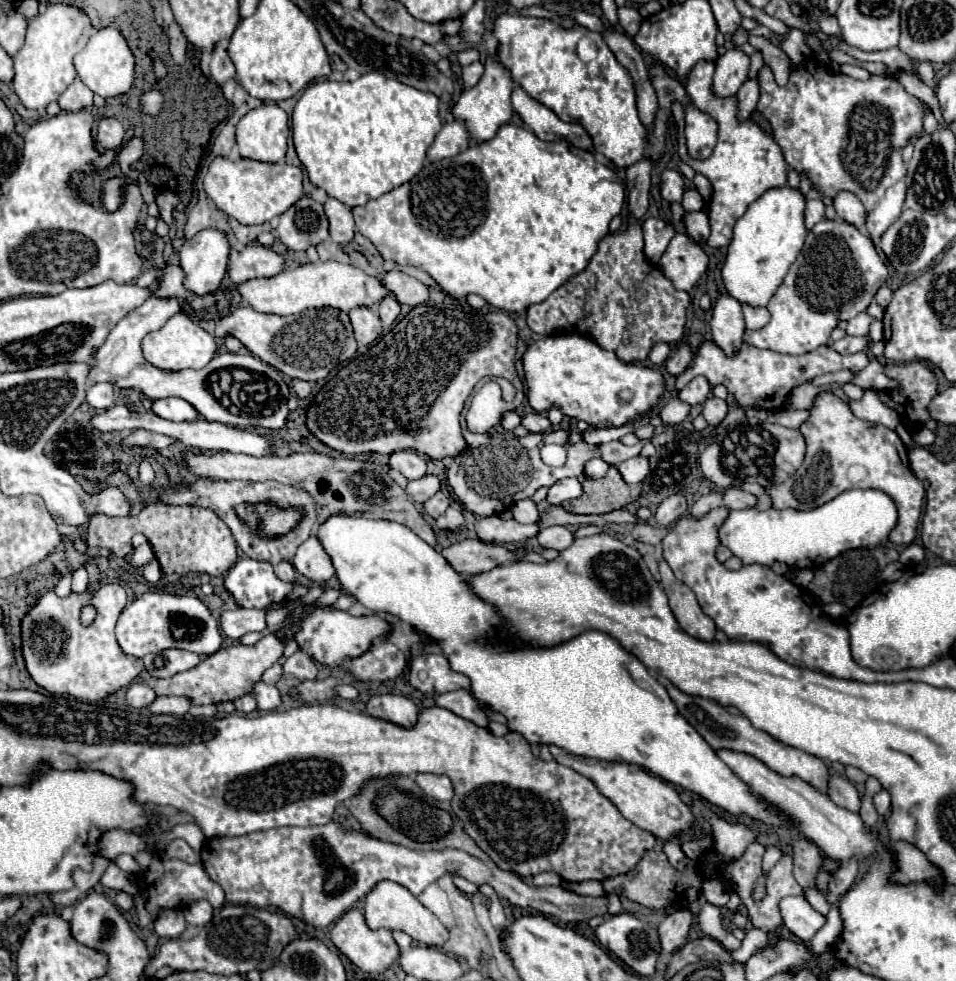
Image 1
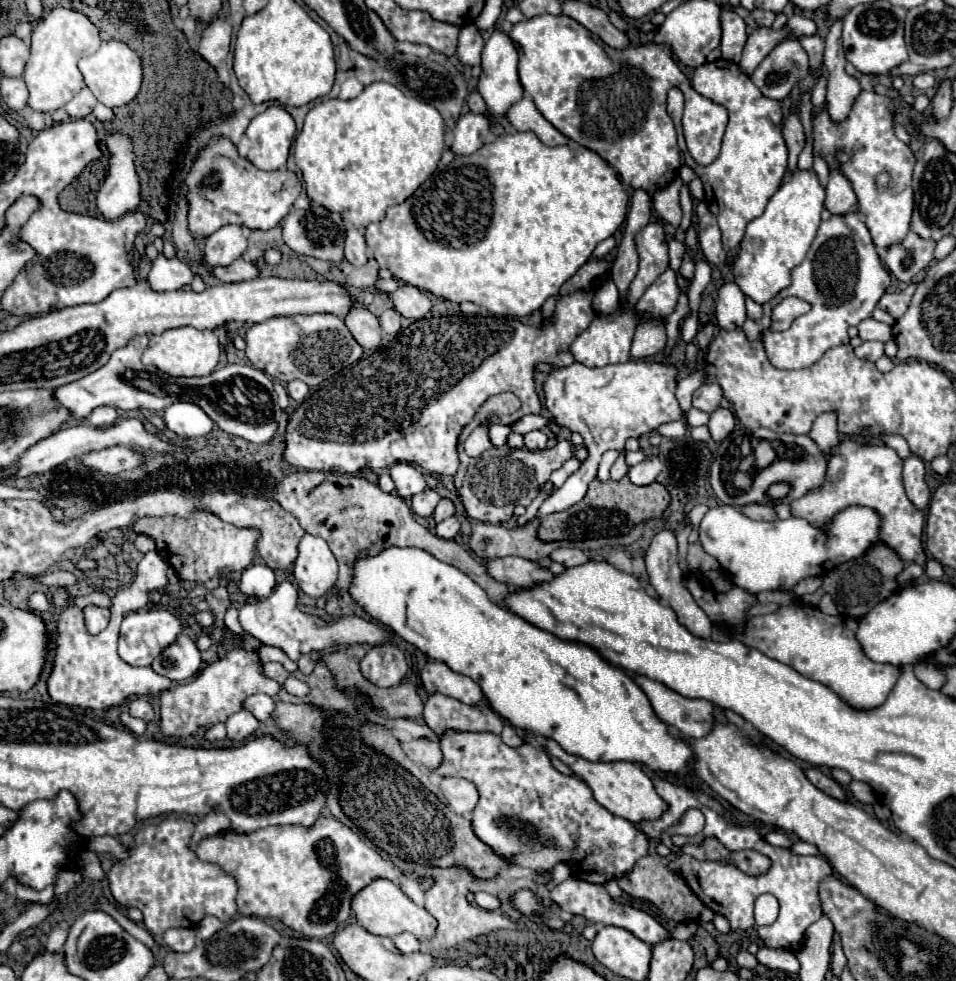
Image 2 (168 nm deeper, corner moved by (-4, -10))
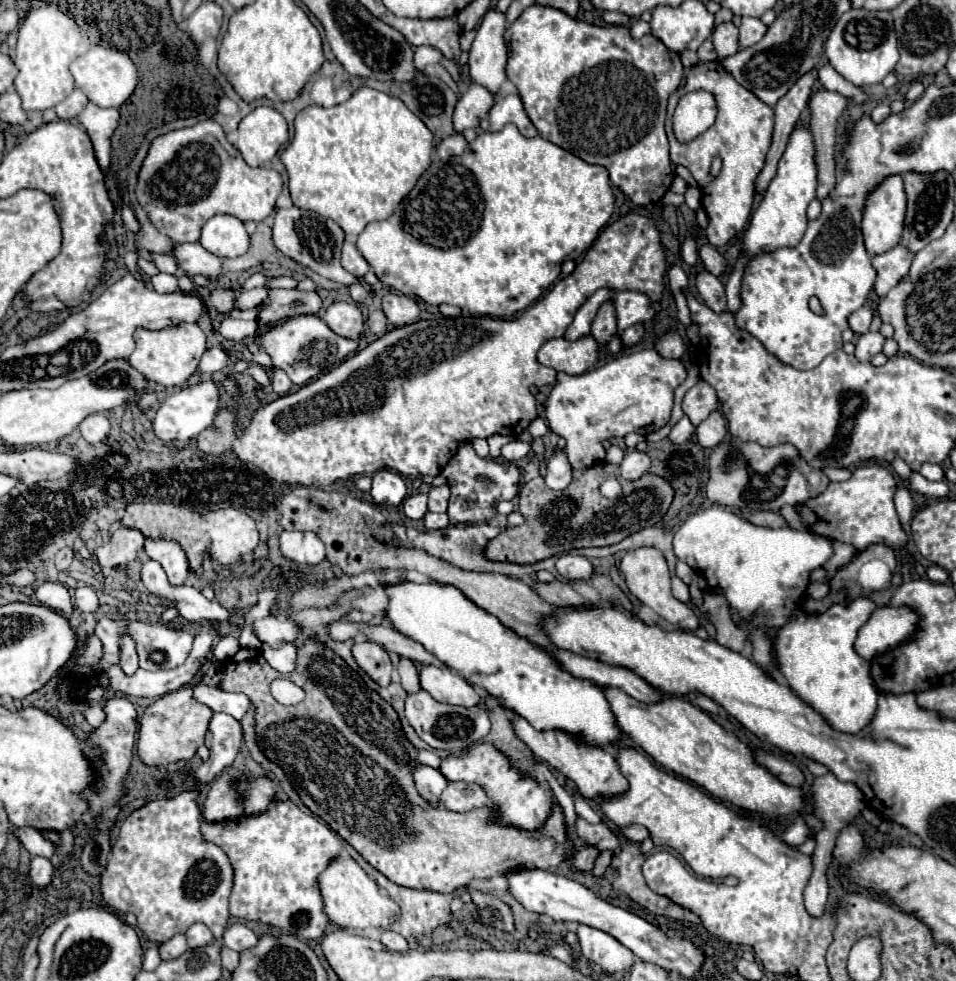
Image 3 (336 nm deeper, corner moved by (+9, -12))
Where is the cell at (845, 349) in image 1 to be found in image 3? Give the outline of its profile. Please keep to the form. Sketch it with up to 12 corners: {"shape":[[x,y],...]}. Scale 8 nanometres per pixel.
{"shape":[[865,333],[855,341],[855,357],[871,361],[883,347],[881,333]]}

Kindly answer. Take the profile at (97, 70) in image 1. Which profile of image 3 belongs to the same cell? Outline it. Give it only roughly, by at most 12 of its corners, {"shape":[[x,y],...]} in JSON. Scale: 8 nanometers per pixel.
{"shape":[[95,45],[71,75],[99,107],[119,107],[135,89],[133,61]]}

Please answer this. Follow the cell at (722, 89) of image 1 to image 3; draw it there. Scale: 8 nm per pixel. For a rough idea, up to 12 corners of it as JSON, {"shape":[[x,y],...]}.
{"shape":[[743,17],[739,49],[753,47],[767,27],[755,17]]}

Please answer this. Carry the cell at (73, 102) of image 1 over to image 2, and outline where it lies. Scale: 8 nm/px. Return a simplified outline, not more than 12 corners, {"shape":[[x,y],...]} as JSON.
{"shape":[[84,87],[64,105],[70,117],[90,117],[98,99]]}

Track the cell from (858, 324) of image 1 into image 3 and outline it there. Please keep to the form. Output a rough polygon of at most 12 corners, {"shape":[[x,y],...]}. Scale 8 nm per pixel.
{"shape":[[863,305],[849,317],[849,327],[855,335],[869,331],[873,311]]}

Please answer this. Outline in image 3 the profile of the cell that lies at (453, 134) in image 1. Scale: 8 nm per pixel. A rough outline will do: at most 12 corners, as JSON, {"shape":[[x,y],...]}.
{"shape":[[471,83],[453,113],[455,131],[477,129],[495,99]]}

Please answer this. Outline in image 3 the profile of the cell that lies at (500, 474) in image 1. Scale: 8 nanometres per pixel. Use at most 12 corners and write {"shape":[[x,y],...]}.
{"shape":[[461,443],[441,475],[453,525],[489,523],[521,473]]}

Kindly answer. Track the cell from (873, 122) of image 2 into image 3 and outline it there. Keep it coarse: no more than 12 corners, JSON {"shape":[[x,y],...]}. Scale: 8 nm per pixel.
{"shape":[[901,175],[883,179],[865,199],[861,231],[867,253],[901,239]]}

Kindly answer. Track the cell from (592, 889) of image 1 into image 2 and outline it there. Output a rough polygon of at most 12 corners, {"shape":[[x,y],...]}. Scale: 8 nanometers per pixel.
{"shape":[[570,877],[550,891],[564,913],[628,929],[656,945],[670,933],[614,901],[604,885]]}

